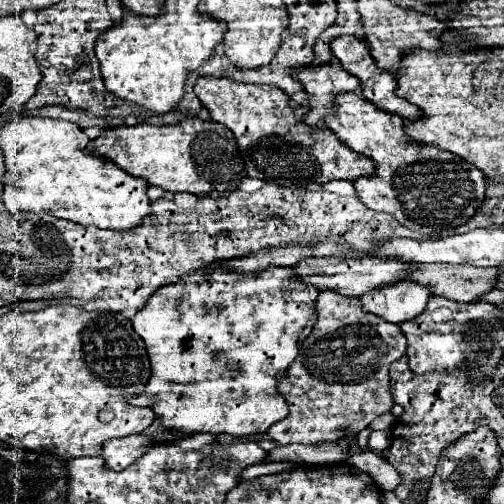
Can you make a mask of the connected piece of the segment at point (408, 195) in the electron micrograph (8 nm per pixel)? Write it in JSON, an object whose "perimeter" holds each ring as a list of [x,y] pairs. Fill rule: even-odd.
{"perimeter":[[[355,92],[335,98],[335,110],[325,116],[325,126],[351,150],[375,162],[375,176],[353,182],[359,200],[375,210],[393,214],[405,228],[425,236],[439,236],[465,224],[485,198],[485,176],[473,164],[457,154],[435,146],[421,146],[403,132],[405,120],[397,114],[383,112]],[[393,116],[393,118],[389,118]]]}

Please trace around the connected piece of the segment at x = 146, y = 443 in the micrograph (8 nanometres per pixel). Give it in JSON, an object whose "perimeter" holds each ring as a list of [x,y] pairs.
{"perimeter":[[[133,434],[125,438],[113,438],[103,444],[103,460],[109,470],[121,472],[137,458],[141,458],[151,446],[151,438],[145,434]]]}

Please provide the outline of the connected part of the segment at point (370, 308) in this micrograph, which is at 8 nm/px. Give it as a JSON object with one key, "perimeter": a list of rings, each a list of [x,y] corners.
{"perimeter":[[[403,280],[397,284],[383,286],[379,290],[365,292],[363,296],[359,296],[359,300],[365,312],[381,316],[391,324],[401,324],[421,314],[431,296],[433,294],[429,288]]]}

